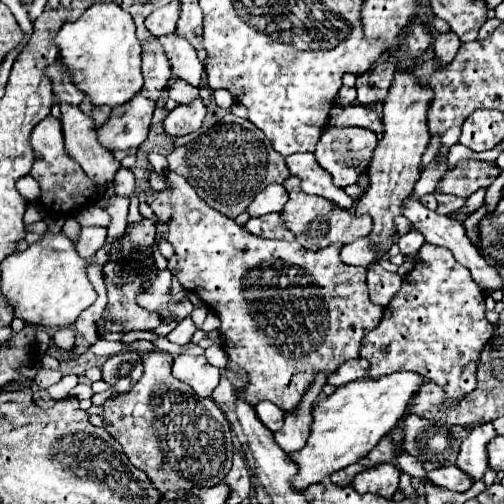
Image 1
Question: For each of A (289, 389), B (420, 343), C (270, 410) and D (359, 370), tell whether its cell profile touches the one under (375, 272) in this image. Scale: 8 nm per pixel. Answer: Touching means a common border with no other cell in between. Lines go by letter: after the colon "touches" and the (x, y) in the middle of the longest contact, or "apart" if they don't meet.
A: touches (369, 293)
B: touches (396, 293)
C: apart
D: apart

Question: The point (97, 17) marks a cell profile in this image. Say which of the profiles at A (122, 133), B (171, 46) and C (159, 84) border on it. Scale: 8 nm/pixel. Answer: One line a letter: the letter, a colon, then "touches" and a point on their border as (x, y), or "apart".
A: touches (126, 102)
B: apart
C: touches (141, 71)

